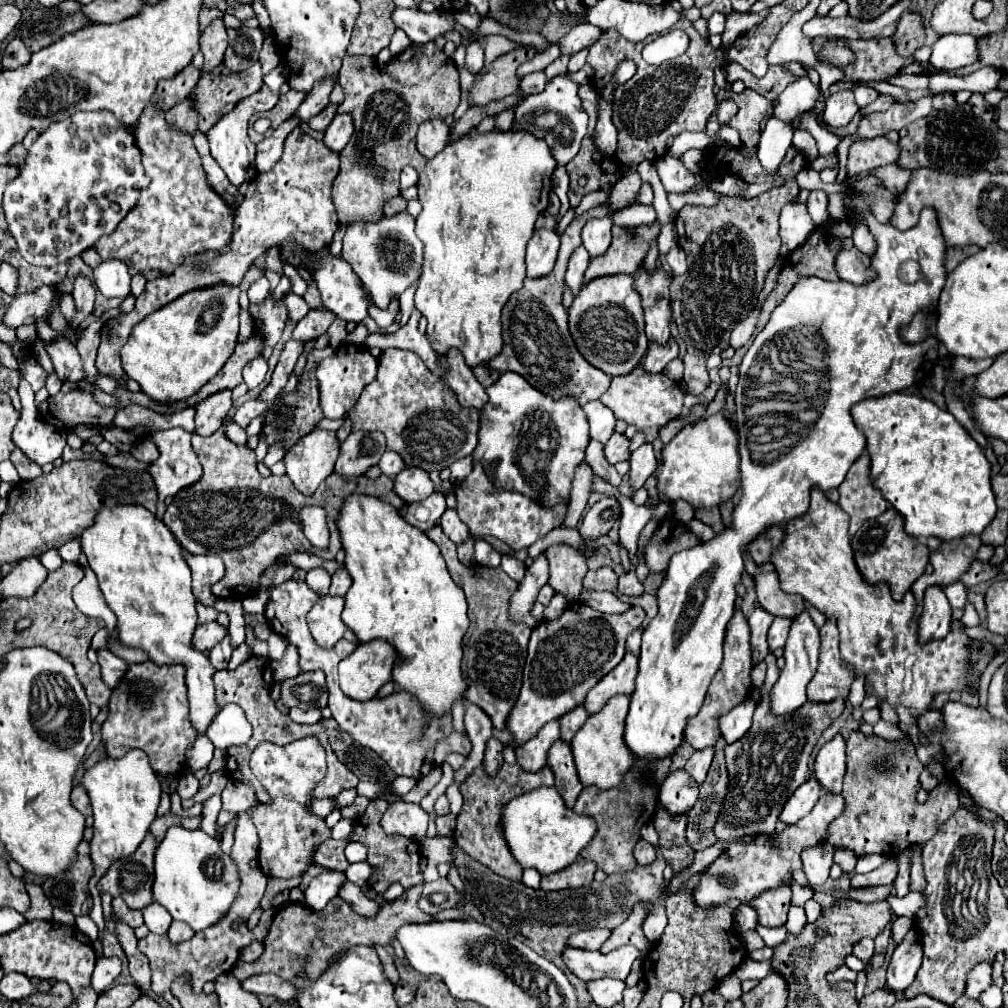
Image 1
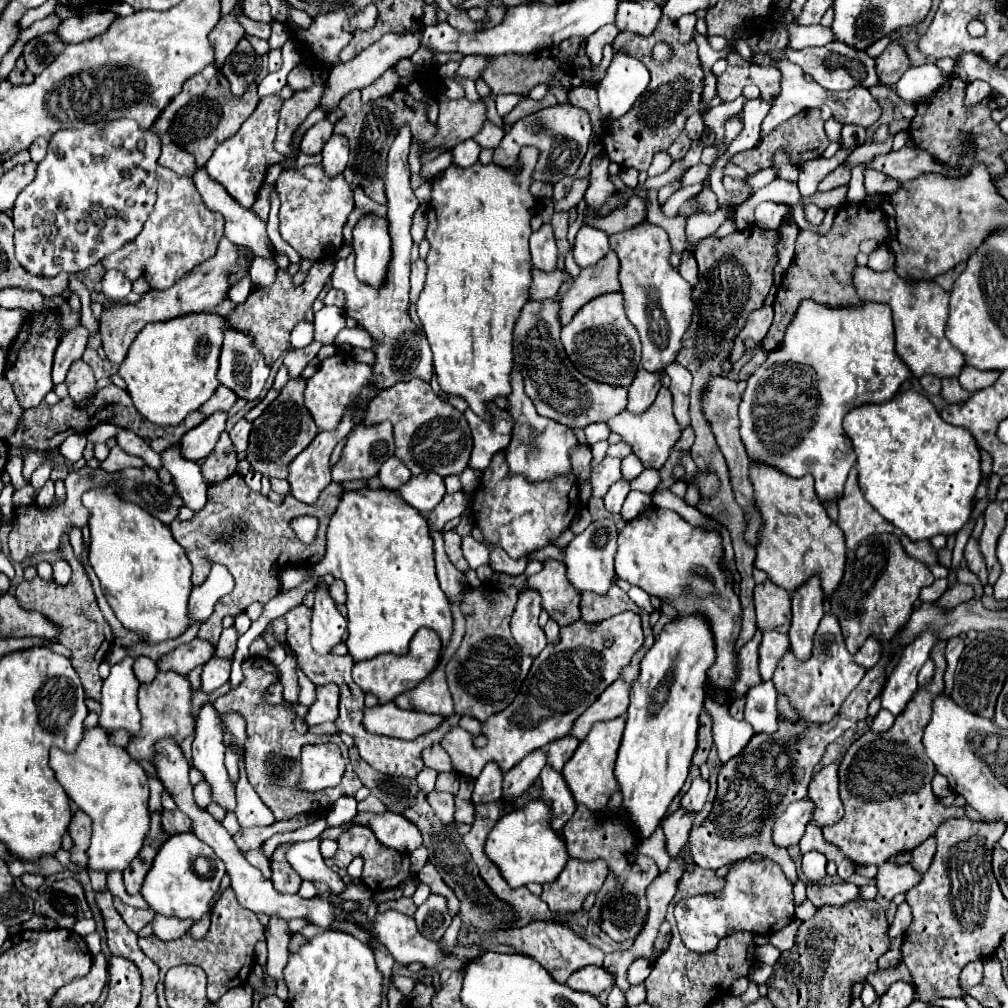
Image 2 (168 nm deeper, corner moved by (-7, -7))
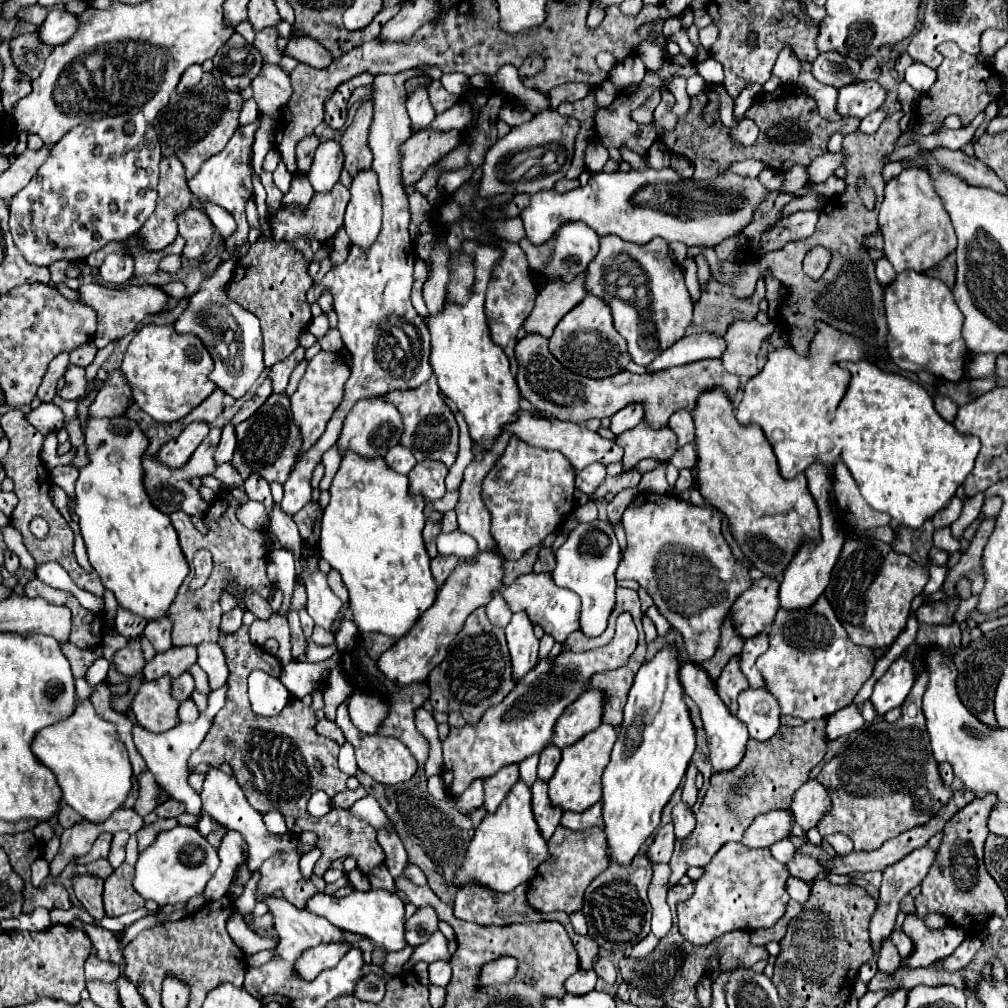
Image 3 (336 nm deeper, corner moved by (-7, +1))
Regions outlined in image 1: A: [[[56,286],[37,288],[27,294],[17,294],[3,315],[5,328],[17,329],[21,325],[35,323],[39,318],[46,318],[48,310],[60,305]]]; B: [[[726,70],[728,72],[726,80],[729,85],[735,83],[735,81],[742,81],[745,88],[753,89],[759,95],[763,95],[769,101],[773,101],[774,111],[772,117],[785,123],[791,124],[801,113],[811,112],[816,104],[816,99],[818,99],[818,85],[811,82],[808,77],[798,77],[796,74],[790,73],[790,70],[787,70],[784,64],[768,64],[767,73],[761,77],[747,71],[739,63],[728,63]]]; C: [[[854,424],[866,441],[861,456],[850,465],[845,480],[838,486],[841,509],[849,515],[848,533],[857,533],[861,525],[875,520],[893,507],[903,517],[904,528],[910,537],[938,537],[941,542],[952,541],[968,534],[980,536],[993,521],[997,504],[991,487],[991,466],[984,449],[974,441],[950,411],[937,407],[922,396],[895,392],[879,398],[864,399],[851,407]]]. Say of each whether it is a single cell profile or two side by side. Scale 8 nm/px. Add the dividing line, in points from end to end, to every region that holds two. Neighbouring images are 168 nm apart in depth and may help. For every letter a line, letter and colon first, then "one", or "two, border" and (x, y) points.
A: one
B: two, border (800, 78), (791, 83), (774, 102)
C: two, border (865, 449), (868, 455), (868, 473), (872, 486), (890, 506)

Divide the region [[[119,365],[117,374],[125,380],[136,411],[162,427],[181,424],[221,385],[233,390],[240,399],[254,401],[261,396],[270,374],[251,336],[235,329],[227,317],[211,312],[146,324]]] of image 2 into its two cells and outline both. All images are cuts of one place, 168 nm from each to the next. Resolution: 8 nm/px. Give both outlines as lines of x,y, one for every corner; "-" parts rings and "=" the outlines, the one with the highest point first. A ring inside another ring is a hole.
211,312
146,324
117,371
125,380
136,411
157,426
167,427
181,424
188,414
198,410
221,386
217,373
223,335
233,328
227,317
=
227,329
224,332
224,341
219,357
219,369
217,373
220,385
230,388
241,399
247,401
256,400
261,396
263,388
268,380
270,368
264,360
264,356
259,349
255,347
254,342
248,333
240,329

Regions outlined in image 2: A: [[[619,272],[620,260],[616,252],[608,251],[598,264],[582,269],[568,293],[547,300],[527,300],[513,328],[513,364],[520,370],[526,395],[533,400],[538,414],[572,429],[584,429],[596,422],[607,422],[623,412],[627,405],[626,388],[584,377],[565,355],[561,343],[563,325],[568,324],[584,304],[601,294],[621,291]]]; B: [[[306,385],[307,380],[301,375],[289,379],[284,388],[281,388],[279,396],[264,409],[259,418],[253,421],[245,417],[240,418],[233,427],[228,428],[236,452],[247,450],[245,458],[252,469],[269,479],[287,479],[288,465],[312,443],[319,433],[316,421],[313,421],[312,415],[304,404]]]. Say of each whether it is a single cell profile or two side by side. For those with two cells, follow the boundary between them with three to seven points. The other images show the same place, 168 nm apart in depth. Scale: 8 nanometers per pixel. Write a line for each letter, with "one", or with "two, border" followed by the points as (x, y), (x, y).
A: two, border (558, 297), (559, 321), (562, 325)
B: two, border (253, 421), (248, 437), (247, 449)

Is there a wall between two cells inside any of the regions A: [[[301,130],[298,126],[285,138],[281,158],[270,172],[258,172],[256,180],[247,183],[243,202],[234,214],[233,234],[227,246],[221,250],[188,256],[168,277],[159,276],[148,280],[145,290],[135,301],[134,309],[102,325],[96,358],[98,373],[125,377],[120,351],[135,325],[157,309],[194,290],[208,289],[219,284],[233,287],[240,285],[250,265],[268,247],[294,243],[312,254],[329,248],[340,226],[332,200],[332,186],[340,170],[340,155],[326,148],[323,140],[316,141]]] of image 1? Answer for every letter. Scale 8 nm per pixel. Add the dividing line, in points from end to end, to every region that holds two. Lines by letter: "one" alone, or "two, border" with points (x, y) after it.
A: one

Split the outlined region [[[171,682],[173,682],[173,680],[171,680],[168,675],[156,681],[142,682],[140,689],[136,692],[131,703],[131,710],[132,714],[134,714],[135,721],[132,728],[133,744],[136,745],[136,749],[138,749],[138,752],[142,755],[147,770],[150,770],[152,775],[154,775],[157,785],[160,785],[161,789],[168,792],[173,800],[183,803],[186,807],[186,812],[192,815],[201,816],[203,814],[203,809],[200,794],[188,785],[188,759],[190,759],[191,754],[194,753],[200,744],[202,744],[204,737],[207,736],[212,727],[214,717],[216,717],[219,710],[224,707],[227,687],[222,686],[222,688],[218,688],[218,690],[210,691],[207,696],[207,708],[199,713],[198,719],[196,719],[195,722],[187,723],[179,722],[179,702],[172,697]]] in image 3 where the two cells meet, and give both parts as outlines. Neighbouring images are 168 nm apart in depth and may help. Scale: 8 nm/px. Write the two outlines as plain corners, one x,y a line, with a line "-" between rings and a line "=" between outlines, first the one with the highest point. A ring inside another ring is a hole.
168,675
156,681
144,681
132,700
135,723
152,733
163,733
179,724
179,702
172,697
=
226,686
210,691
207,696
207,708
199,713
195,722
179,722
174,728
163,733
146,731
137,723
132,728
133,744
136,745
136,749
142,755
147,770
150,770
154,775
157,785
168,792
173,800
183,803
186,807
185,811
192,815
201,816
203,809
200,794
188,785
188,759
202,744
204,737
207,736
212,727
214,717
224,707
226,692

